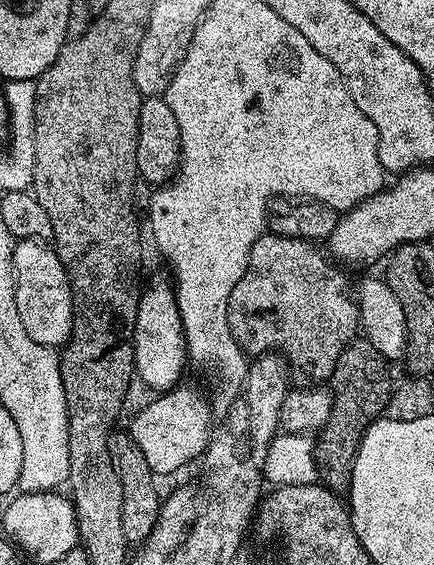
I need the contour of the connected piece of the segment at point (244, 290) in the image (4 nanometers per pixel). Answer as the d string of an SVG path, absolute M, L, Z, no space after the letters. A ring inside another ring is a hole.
M265 231L254 243L246 271L230 294L228 317L230 331L244 353L263 355L279 351L308 383L324 383L331 378L342 351L357 336L360 323L360 306L353 294L348 294L345 270L316 249L319 248L313 242Z

